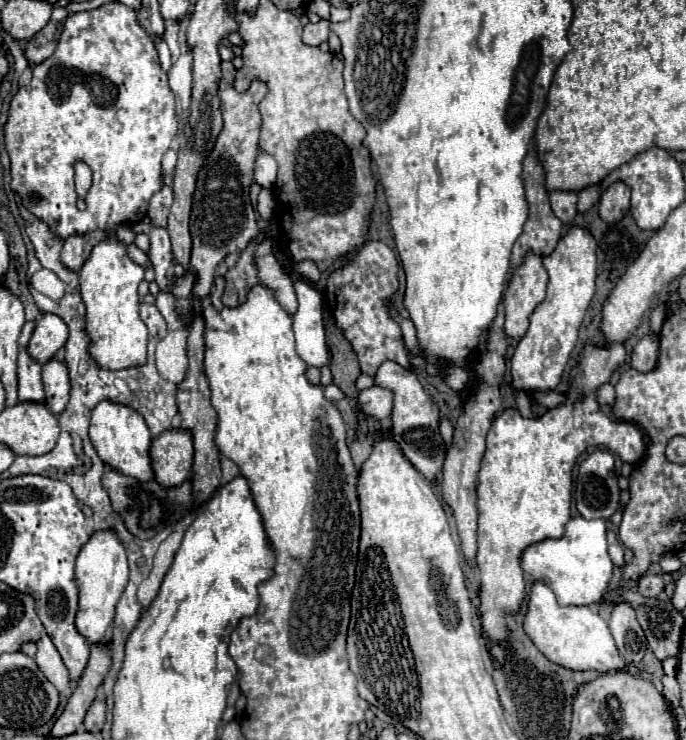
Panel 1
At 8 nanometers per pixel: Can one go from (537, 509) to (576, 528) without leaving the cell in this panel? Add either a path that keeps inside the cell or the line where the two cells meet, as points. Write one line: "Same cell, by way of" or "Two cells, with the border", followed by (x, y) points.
Two cells, with the border (527, 577), (521, 563), (524, 550), (528, 546), (538, 544), (538, 542), (543, 542), (544, 540), (562, 538), (566, 524), (573, 515)

